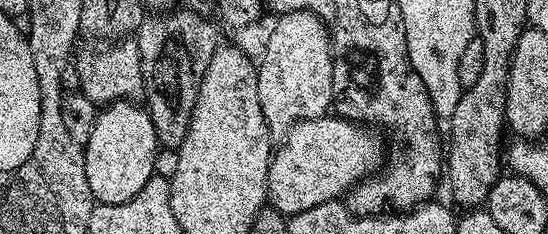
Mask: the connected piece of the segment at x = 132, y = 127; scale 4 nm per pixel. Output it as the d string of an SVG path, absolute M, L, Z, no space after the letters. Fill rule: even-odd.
M127 100L114 101L112 105L104 106L95 119L95 127L91 127L91 139L87 139L83 147L87 167L87 187L91 187L94 202L102 205L127 203L127 199L135 199L135 195L139 195L139 191L143 191L145 184L155 176L156 169L153 168L157 165L159 152L155 127L149 118L148 109L140 104L137 104L138 106L133 104L137 103Z

